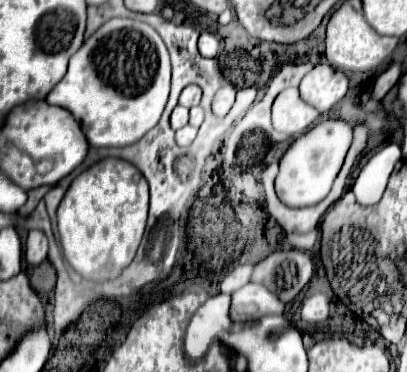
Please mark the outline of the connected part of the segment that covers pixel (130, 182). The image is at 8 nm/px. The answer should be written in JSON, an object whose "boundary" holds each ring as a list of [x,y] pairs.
{"boundary":[[[102,159],[80,173],[58,207],[60,245],[70,267],[88,281],[112,281],[134,259],[148,217],[148,183],[128,161]]]}

